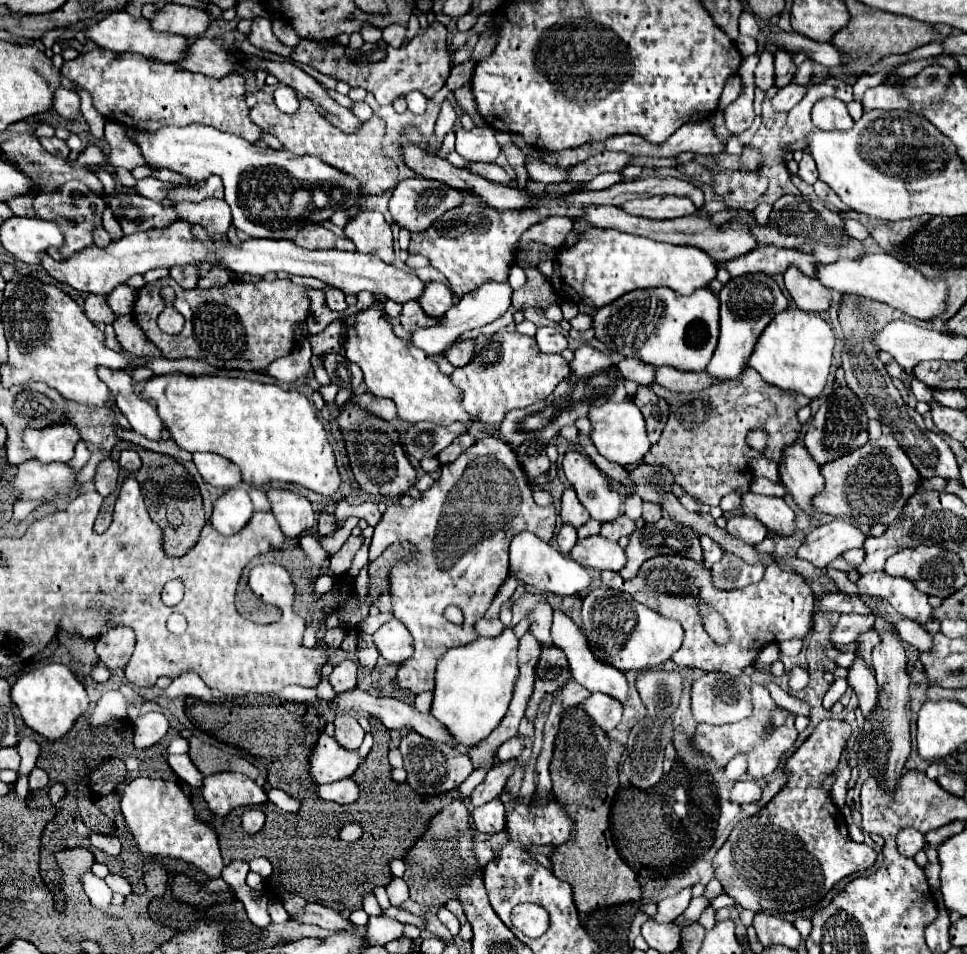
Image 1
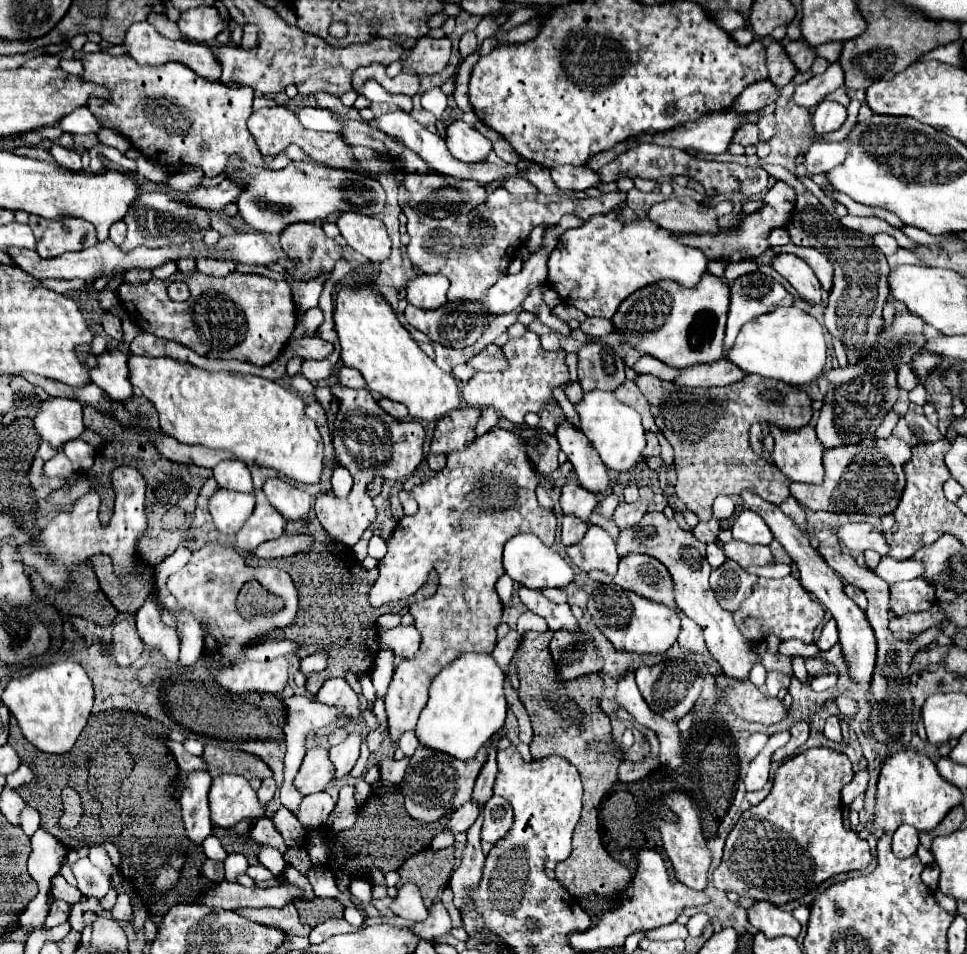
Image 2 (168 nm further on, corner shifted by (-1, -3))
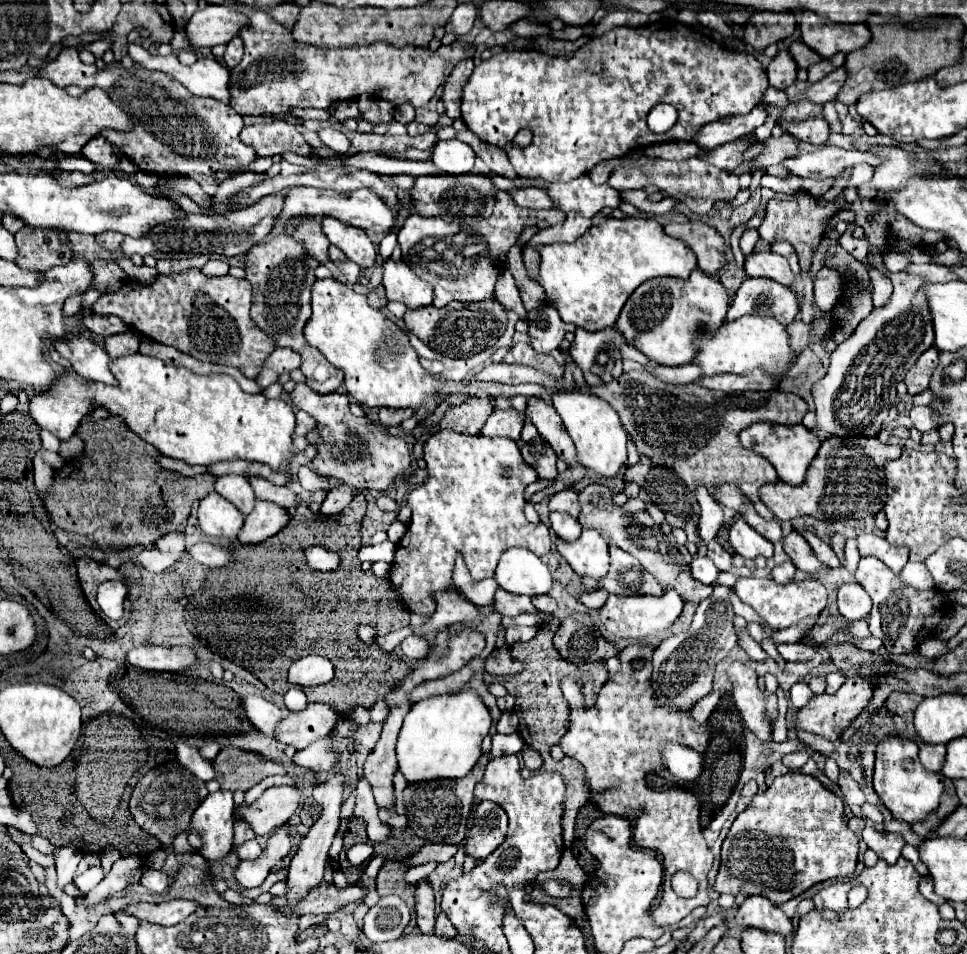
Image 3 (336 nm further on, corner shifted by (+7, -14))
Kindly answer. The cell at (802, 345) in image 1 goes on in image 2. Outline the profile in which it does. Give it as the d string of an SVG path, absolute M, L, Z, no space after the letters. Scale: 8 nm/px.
M790 305L776 307L774 311L746 323L740 329L732 349L728 349L726 359L730 359L746 373L782 379L788 385L804 385L820 377L820 373L824 371L826 351L828 345L824 327L800 307Z

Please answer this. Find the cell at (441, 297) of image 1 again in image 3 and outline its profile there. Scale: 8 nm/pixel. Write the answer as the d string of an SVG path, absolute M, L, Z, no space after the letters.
M388 260L384 264L384 280L388 300L396 300L406 304L408 310L424 308L432 304L434 288L420 280L404 262L392 262Z

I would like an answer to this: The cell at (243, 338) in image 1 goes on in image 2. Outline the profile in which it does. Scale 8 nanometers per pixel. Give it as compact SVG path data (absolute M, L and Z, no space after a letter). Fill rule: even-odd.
M176 271L164 281L152 277L140 285L122 283L116 293L132 323L142 331L176 341L198 355L240 359L258 367L272 363L280 355L296 327L296 309L288 283L262 275L244 275L234 271L228 277L210 277L200 271ZM174 281L188 283L188 301L176 303L168 297L166 287Z

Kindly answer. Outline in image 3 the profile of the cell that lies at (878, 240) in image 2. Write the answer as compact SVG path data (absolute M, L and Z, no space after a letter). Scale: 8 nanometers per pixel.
M886 252L882 258L884 258L884 264L886 264L886 268L888 268L890 272L900 272L900 270L904 270L904 268L910 264L910 260L904 258L904 256L898 254L898 252Z

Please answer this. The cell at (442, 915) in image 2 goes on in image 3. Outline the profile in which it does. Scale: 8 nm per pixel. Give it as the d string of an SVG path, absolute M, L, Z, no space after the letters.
M420 880L416 886L416 914L418 914L418 928L422 934L434 932L436 912L434 912L434 892L428 880Z

